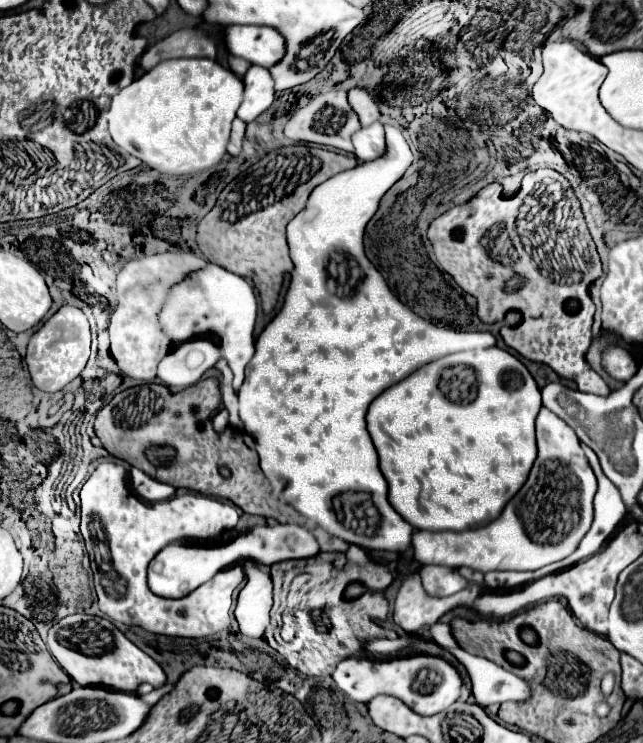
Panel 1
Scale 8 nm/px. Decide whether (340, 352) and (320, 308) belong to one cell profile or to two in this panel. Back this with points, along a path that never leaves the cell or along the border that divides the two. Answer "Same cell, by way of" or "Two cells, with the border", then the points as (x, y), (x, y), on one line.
Same cell, by way of (333, 353)

